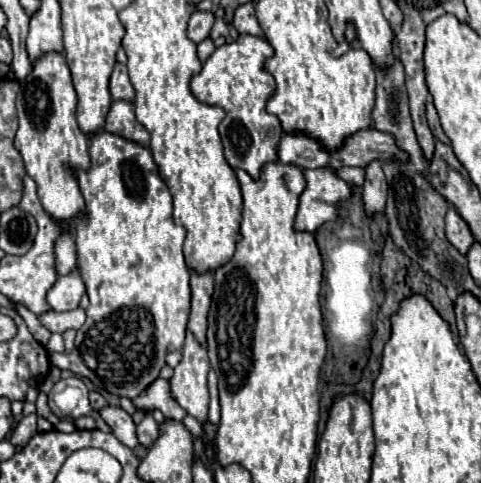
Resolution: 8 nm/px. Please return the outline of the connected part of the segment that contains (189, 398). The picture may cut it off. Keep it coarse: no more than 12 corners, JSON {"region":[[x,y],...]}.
{"region":[[187,331],[169,385],[199,423],[209,407],[207,349]]}

